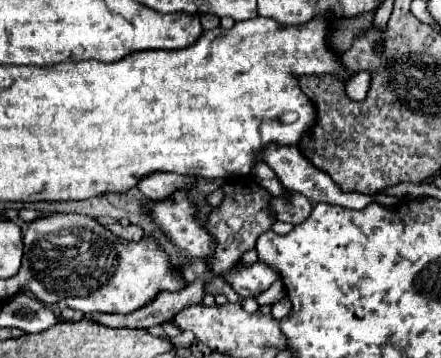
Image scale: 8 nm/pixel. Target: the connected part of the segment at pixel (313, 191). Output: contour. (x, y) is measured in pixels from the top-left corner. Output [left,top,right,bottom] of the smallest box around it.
[263,144,399,210]

